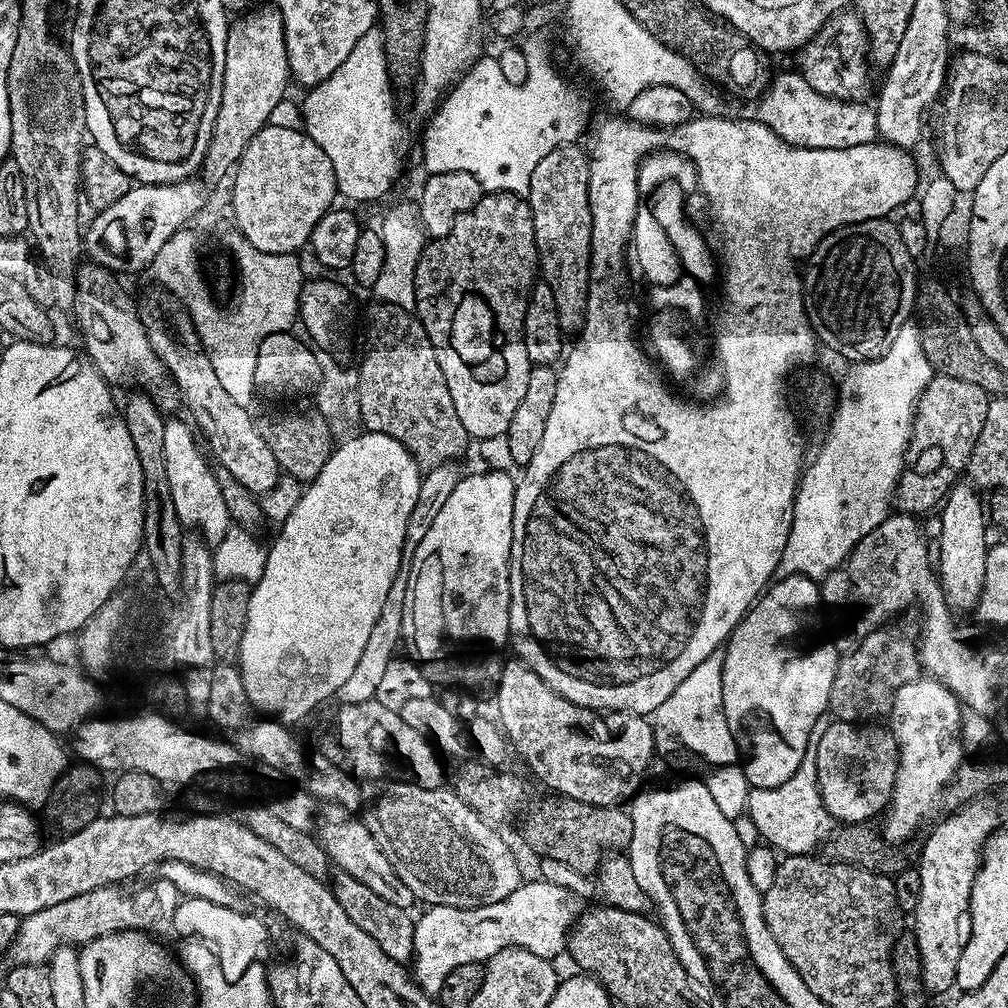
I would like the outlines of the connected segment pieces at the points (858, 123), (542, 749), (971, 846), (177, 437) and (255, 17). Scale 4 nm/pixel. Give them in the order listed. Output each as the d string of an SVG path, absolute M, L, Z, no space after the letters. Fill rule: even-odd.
M798 70L771 79L759 99L755 117L790 145L808 149L846 149L877 139L875 109L861 101L830 99L818 94Z
M523 659L507 661L501 667L494 691L495 715L509 745L520 751L548 790L578 803L604 807L623 805L641 791L652 752L657 751L651 723L643 715L601 714L578 706L546 686Z
M980 795L968 804L949 811L941 824L931 825L932 833L920 848L922 891L914 913L918 954L922 958L922 982L929 993L953 991L958 958L970 938L970 890L980 869L980 853L992 833L1001 827L1001 805L991 795Z
M169 426L166 430L166 479L170 482L170 495L174 497L174 510L178 510L178 518L185 529L197 528L200 531L197 532L199 539L209 546L215 546L226 538L229 528L233 527L232 515L226 510L213 465L208 465L209 457L200 453L196 445L197 433L193 432L175 426Z
M260 4L235 17L228 25L222 98L202 165L202 176L216 182L231 173L251 138L265 127L274 107L285 99L287 84L290 84L290 68L283 18L277 6Z

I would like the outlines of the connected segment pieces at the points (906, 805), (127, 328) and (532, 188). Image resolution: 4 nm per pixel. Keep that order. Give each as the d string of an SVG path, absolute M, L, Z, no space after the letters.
M921 678L898 689L892 699L891 716L890 731L896 739L898 759L892 799L882 816L882 836L889 845L898 846L933 819L945 788L966 760L966 748L960 734L962 705L955 693L938 680Z
M84 263L79 265L80 272L78 268L74 276L77 288L76 324L84 339L83 351L109 385L139 386L160 407L161 412L171 414L176 407L181 407L180 394L160 355L150 346L144 324L140 321L137 301L134 296L132 300L131 294L120 285L121 277L117 273L100 264Z
M579 143L563 144L538 166L534 166L534 174L530 174L527 202L532 208L534 218L534 238L536 239L536 255L538 268L542 273L543 283L550 286L554 293L554 302L558 302L558 322L566 334L579 333L584 326L584 315L588 305L588 273L590 272L590 244L592 242L592 215L590 214L590 174L588 173L589 153L580 149Z

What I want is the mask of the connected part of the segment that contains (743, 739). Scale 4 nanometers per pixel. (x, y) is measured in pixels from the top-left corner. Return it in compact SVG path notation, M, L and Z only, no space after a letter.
M781 576L769 583L766 591L740 619L723 645L722 706L742 761L744 777L752 788L782 786L786 778L794 778L798 766L802 766L802 758L813 743L814 733L821 723L820 715L828 712L838 651L820 633L820 620L816 617L816 611L819 613L821 608L820 584L817 581L811 580L809 576Z

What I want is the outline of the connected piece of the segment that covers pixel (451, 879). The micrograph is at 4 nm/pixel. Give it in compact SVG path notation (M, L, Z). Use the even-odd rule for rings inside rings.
M381 779L375 786L372 797L369 800L367 797L365 812L362 812L363 822L370 834L374 834L374 842L378 842L382 854L390 858L390 866L394 866L398 878L410 886L417 901L425 900L428 906L449 904L455 908L477 908L483 904L502 902L520 888L520 864L508 849L507 842L496 833L499 831L493 825L478 818L478 814L474 814L474 810L470 810L470 806L466 806L455 791L444 786L423 789L422 786L393 779Z

